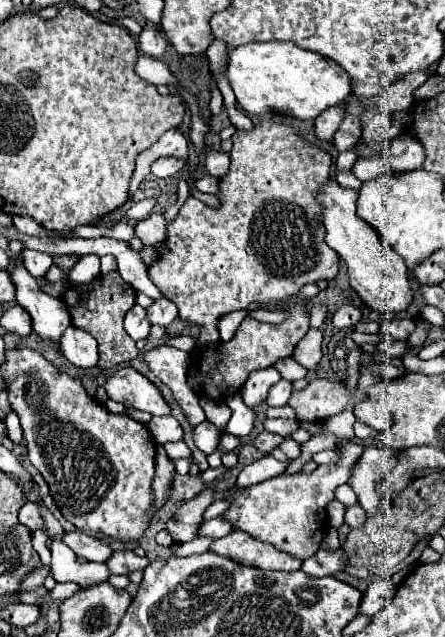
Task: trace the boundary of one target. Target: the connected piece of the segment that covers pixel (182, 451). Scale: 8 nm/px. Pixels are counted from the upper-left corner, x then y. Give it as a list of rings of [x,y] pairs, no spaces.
[[[178,441],[178,443],[166,443],[164,449],[166,449],[166,453],[168,453],[170,457],[174,457],[174,459],[188,459],[188,457],[190,457],[190,449],[186,447],[184,441]]]

